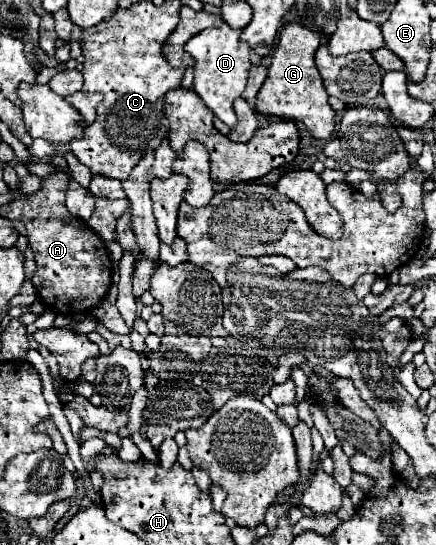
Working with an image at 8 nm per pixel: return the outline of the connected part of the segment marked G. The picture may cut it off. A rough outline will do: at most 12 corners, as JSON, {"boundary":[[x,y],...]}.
{"boundary":[[287,23],[255,109],[317,139],[335,111],[315,67],[321,33]]}

